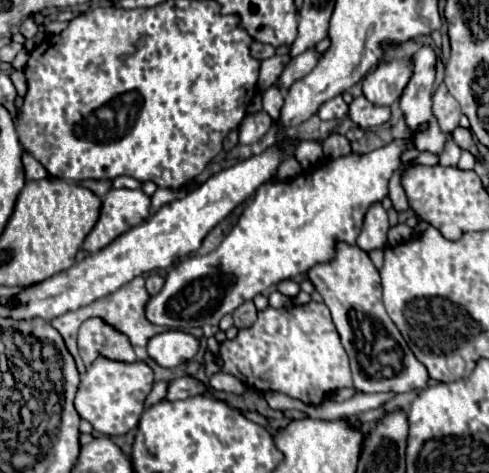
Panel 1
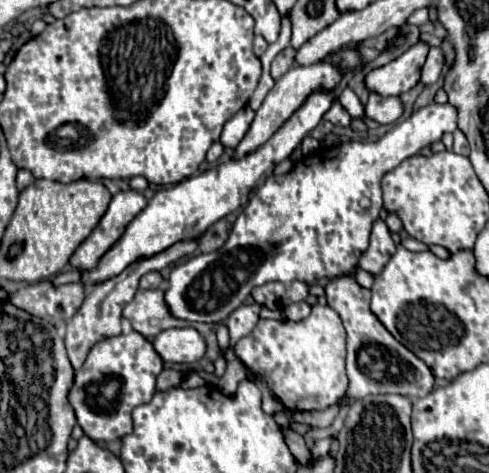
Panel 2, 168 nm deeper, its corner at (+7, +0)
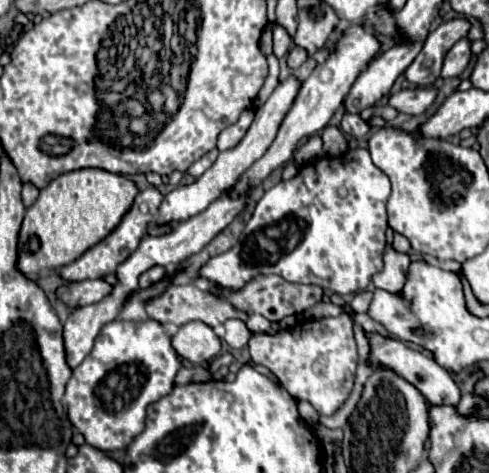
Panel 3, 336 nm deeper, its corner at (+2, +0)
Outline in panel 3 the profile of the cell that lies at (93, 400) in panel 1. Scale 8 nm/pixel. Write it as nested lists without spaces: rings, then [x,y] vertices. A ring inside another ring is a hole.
[[[114,319],[106,323],[94,343],[90,355],[72,371],[70,381],[66,383],[66,405],[72,425],[84,435],[86,443],[100,451],[118,451],[126,449],[136,435],[144,431],[146,407],[174,389],[174,379],[182,367],[182,357],[172,347],[170,335],[164,331],[164,325],[154,319],[140,323]]]

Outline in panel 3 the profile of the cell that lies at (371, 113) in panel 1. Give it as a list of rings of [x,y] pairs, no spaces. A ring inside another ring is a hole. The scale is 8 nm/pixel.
[[[410,87],[394,93],[390,97],[390,105],[400,113],[420,115],[430,109],[436,97],[438,97],[438,91],[434,87]]]

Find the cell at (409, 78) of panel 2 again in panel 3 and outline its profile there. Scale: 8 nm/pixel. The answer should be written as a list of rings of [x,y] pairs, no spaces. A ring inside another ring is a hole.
[[[458,17],[458,19],[444,21],[438,29],[434,29],[426,37],[422,51],[418,53],[414,63],[406,69],[404,77],[410,83],[420,85],[420,87],[432,85],[440,77],[446,53],[452,49],[452,45],[456,41],[466,37],[468,31],[470,31],[470,21],[468,19]]]

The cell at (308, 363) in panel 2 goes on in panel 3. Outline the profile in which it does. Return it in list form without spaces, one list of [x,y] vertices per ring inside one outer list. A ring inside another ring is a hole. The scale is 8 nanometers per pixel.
[[[342,313],[340,317],[310,319],[294,325],[292,329],[280,331],[274,337],[256,333],[248,347],[254,363],[268,367],[292,397],[312,403],[320,415],[334,415],[354,387],[358,351],[348,313]]]

